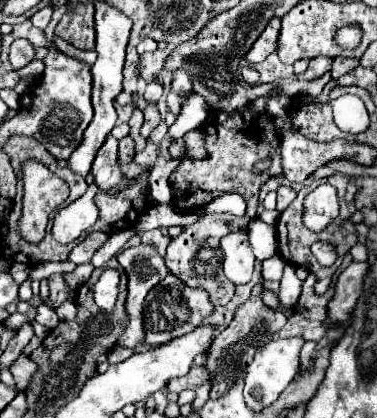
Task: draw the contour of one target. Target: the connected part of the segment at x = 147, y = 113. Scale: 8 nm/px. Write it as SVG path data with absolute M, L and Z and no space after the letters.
M148 104L142 112L144 112L144 124L142 124L142 128L140 128L140 134L142 134L144 138L148 138L148 134L160 124L162 116L160 116L156 104Z

